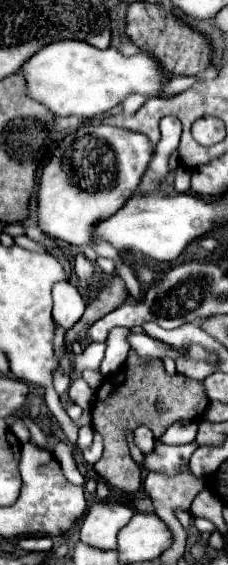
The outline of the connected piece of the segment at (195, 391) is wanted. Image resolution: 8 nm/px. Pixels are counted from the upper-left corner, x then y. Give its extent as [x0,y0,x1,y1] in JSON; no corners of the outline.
[91,356,209,492]

